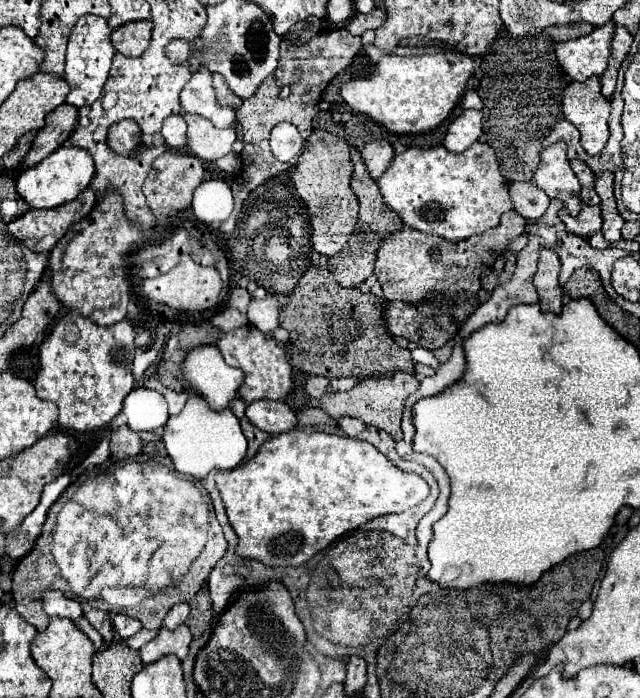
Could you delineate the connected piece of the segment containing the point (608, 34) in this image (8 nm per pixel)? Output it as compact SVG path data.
M609 20L607 24L595 28L589 36L557 44L555 52L561 68L577 82L587 80L589 76L601 76L607 68L613 32L615 24Z

